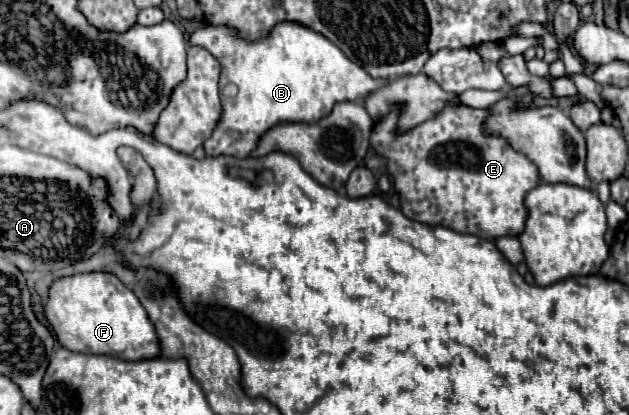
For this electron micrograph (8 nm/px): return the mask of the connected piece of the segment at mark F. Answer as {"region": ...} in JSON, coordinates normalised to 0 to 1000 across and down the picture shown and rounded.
{"region":[[[121,655],[86,675],[76,694],[70,761],[83,781],[92,824],[134,853],[169,853],[194,867],[232,867],[254,858],[251,814],[223,723],[178,655]]]}

